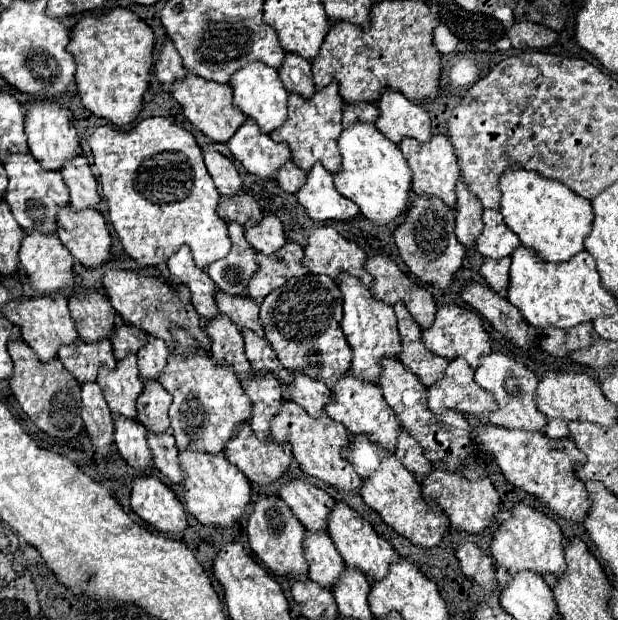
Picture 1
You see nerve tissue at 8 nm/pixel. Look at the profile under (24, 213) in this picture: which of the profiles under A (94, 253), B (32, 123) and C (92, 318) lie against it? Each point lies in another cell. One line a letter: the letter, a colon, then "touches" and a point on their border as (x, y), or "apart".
A: touches (57, 217)
B: touches (41, 165)
C: apart

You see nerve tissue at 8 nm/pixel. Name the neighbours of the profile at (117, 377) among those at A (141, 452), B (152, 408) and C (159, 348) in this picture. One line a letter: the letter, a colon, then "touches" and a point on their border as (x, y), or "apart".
A: touches (125, 417)
B: touches (137, 401)
C: touches (139, 369)

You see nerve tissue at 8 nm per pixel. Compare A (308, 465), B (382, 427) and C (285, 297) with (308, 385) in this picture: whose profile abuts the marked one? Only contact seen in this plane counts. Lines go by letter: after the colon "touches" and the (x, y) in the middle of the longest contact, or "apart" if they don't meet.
A: touches (304, 409)
B: touches (330, 400)
C: touches (312, 377)

